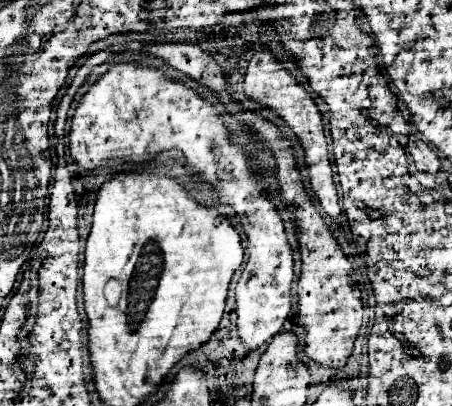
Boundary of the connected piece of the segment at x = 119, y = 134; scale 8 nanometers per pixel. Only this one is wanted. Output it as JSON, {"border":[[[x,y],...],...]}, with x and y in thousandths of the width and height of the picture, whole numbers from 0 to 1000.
{"border":[[[257,158],[208,212],[199,212],[195,232],[186,232],[186,241],[177,246],[168,281],[159,291],[150,360],[155,360],[155,389],[168,404],[177,404],[181,419],[190,419],[195,429],[204,429],[217,414],[239,409],[243,394],[261,394],[270,404],[323,404],[323,399],[336,399],[350,374],[398,365],[416,394],[416,433],[425,433],[429,448],[451,448],[469,458],[478,468],[478,493],[518,512],[518,527],[531,537],[531,552],[549,586],[549,640],[520,709],[522,749],[527,749],[522,759],[527,828],[540,857],[549,867],[571,862],[580,847],[602,837],[624,813],[624,798],[642,783],[642,764],[646,764],[642,709],[650,690],[650,640],[646,640],[646,616],[633,591],[628,552],[624,552],[615,517],[575,468],[580,438],[562,429],[562,419],[553,414],[553,389],[544,389],[535,365],[509,350],[509,330],[469,256],[434,236],[429,222],[407,217],[407,207],[372,197],[345,167]]]}

